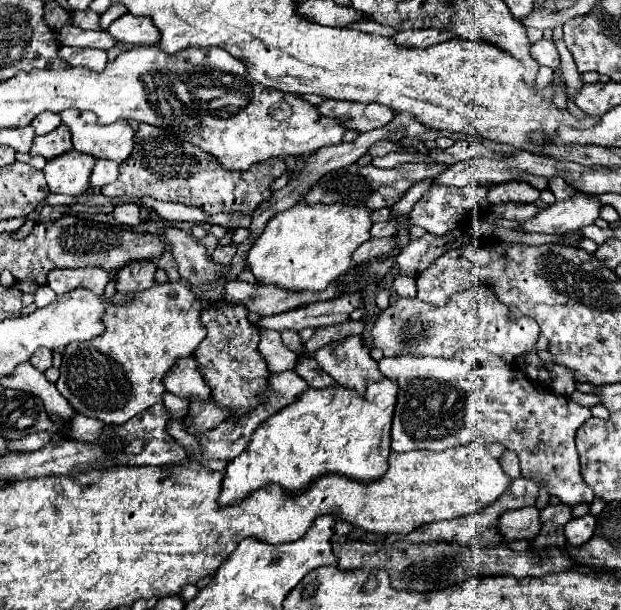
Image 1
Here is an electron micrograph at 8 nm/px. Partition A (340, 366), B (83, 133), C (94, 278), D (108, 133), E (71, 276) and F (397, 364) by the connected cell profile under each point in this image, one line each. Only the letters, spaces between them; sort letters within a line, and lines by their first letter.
A
B D
C E
F

